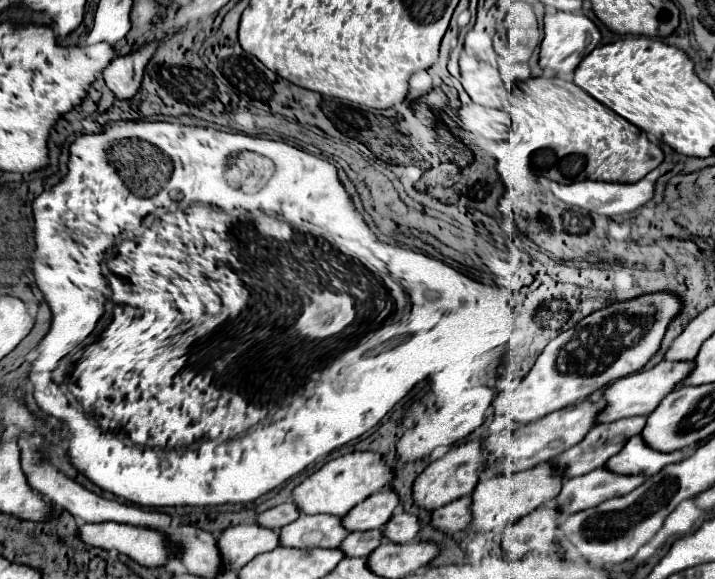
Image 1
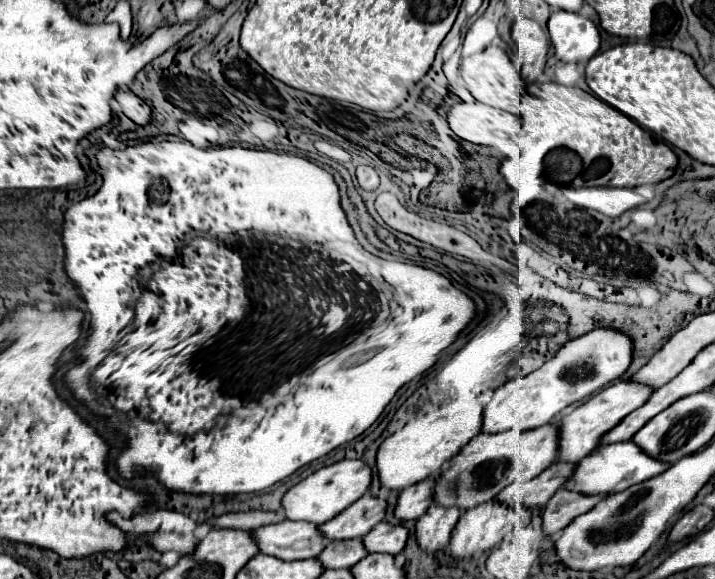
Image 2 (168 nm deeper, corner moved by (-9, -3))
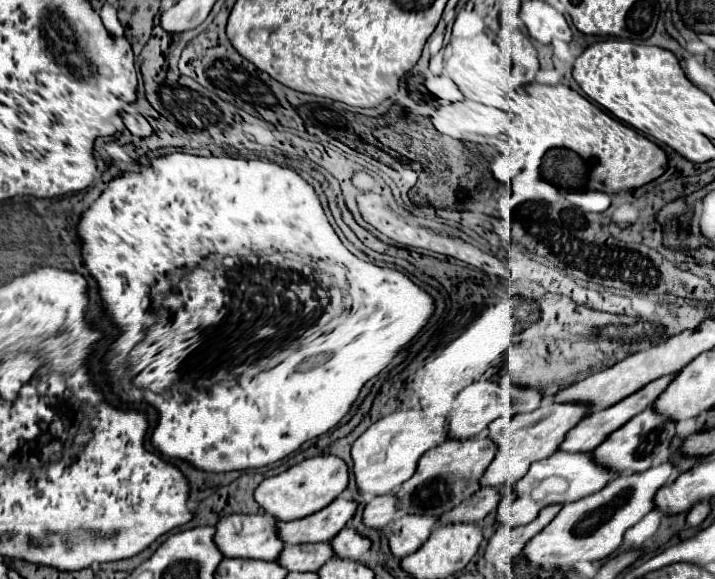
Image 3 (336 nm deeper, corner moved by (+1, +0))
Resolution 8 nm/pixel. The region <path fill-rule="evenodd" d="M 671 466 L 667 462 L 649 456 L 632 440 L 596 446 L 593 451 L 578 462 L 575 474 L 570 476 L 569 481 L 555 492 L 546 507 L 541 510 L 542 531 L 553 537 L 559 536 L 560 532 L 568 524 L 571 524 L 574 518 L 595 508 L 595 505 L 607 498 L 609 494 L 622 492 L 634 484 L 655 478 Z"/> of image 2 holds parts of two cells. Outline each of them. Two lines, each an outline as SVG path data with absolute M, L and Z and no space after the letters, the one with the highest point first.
M626 440L623 443L598 445L578 462L575 474L570 476L569 481L562 488L575 490L587 495L622 492L634 486L634 484L659 476L671 466L667 462L662 462L649 456L632 440Z
M567 488L557 490L546 507L541 510L542 531L553 537L559 536L574 518L595 508L595 505L607 496L609 496L607 493L587 495Z

